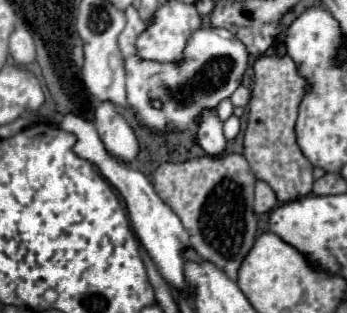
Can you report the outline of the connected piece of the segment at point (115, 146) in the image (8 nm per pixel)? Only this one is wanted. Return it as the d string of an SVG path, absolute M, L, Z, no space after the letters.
M102 101L94 109L94 125L110 155L132 161L138 155L138 141L128 121L116 111L112 101Z

